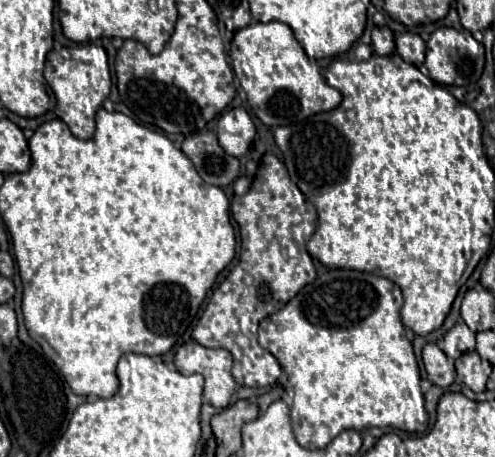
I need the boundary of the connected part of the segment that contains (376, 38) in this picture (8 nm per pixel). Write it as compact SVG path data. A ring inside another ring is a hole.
M375 26L373 32L373 50L375 54L393 54L395 52L395 42L393 42L393 32L387 26Z

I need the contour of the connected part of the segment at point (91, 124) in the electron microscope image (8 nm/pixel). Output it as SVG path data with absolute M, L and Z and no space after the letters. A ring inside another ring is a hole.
M81 44L75 48L59 48L47 54L45 80L51 86L61 120L69 126L73 136L87 140L95 132L95 112L101 108L103 100L111 90L111 72L103 46Z

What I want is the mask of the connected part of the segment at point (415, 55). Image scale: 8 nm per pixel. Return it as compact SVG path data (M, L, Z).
M401 34L397 36L397 54L415 66L421 66L425 60L425 42L417 34Z

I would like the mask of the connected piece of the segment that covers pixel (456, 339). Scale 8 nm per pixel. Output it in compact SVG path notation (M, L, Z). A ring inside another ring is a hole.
M459 320L443 338L443 352L449 358L459 358L465 352L475 350L475 332L467 328L463 320Z

